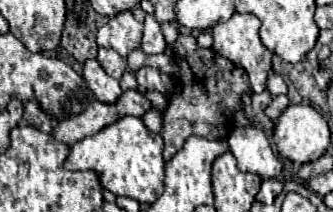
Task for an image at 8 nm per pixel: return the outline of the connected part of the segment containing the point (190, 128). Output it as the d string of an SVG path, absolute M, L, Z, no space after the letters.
M180 33L178 37L178 43L174 43L174 51L176 51L176 65L180 67L180 73L178 73L178 83L182 87L182 93L176 93L170 97L170 103L168 103L168 109L164 111L164 127L162 127L162 133L160 137L164 139L164 159L168 161L178 149L182 149L186 137L190 135L200 135L200 137L206 137L206 139L222 139L222 137L228 137L230 131L234 129L234 111L242 105L242 93L248 93L250 95L250 83L248 83L248 75L240 69L239 66L230 63L226 57L218 55L214 49L200 49L196 45L196 39L192 35L184 35Z

